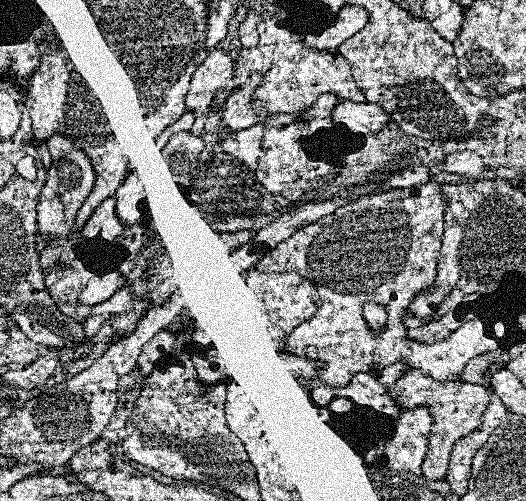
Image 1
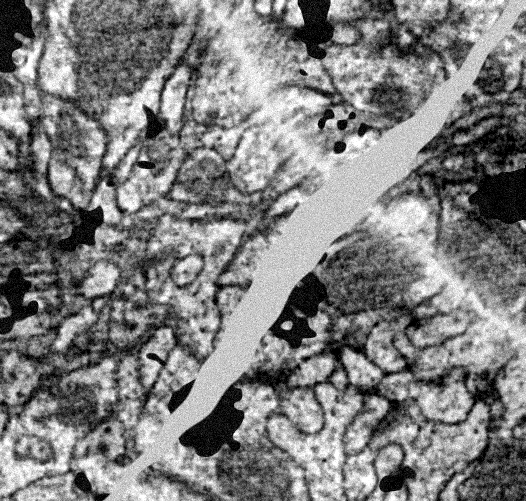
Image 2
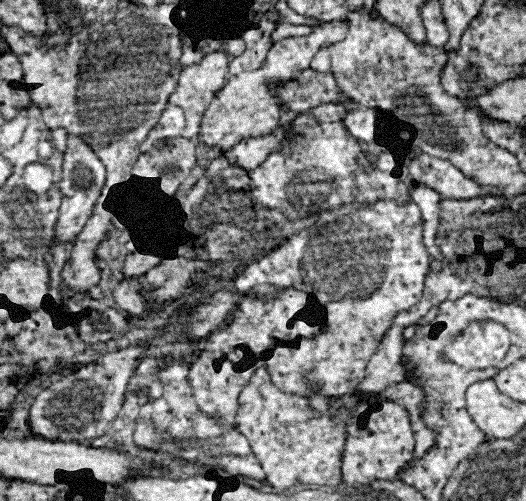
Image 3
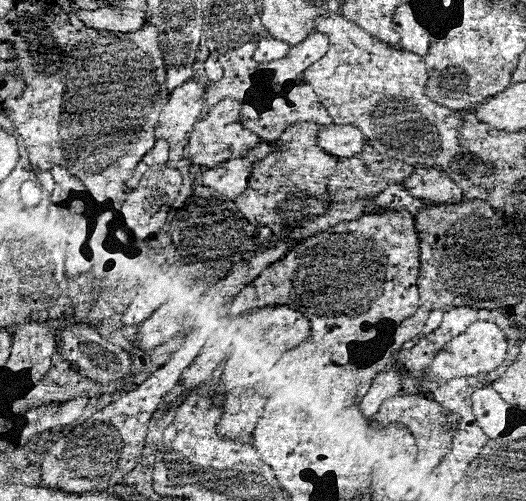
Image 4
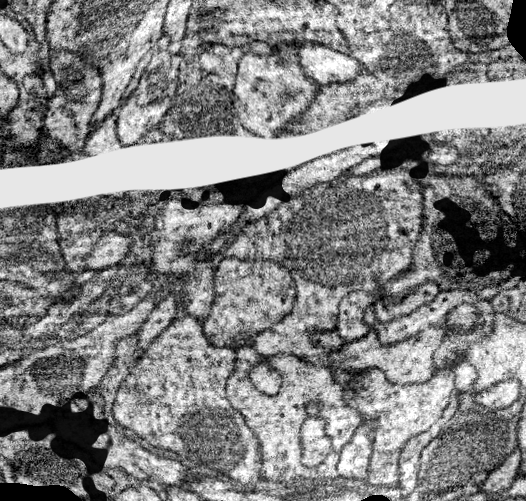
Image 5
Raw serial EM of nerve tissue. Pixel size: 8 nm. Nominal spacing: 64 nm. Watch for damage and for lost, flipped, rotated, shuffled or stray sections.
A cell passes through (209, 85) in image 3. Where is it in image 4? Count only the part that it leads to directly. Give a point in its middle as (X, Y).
(184, 109)

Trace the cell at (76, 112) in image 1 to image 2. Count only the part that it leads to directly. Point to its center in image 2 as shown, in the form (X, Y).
(110, 46)

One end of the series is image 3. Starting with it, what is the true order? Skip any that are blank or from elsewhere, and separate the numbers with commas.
3, 4, 1, 5, 2

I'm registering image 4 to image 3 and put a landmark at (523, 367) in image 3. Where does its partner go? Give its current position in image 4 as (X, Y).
(524, 371)

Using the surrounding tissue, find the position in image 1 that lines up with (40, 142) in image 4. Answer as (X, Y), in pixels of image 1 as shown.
(42, 113)

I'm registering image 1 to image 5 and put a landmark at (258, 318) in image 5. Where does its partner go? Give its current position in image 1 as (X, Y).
(287, 323)

